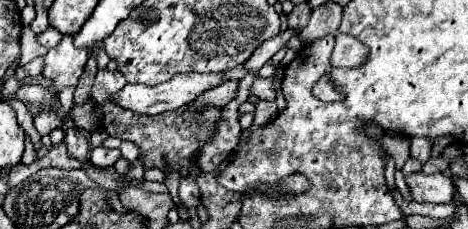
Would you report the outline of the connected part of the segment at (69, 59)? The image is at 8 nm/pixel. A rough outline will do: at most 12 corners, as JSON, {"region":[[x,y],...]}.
{"region":[[73,36],[45,54],[43,76],[57,92],[75,86],[89,50]]}

